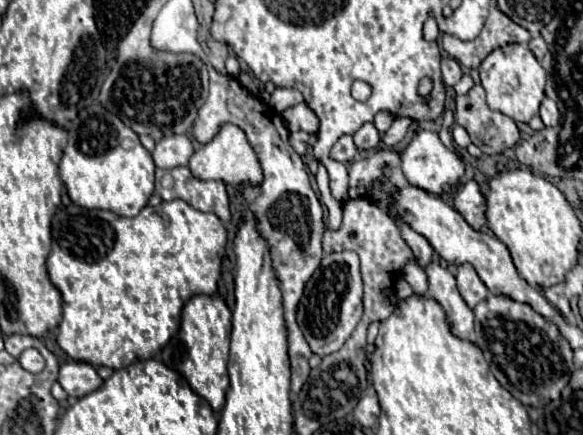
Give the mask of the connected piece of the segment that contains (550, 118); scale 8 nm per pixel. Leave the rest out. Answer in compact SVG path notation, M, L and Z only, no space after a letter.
M545 98L541 102L541 108L539 108L539 116L543 120L545 126L555 126L559 122L559 110L557 110L557 104L549 98Z

